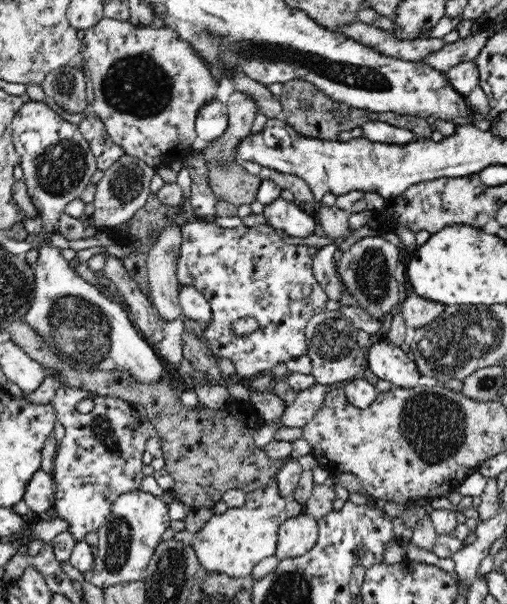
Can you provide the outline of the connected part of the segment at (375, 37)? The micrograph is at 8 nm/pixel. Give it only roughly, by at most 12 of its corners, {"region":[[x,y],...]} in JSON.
{"region":[[361,21],[343,34],[410,62],[441,49],[441,38],[397,38]]}

